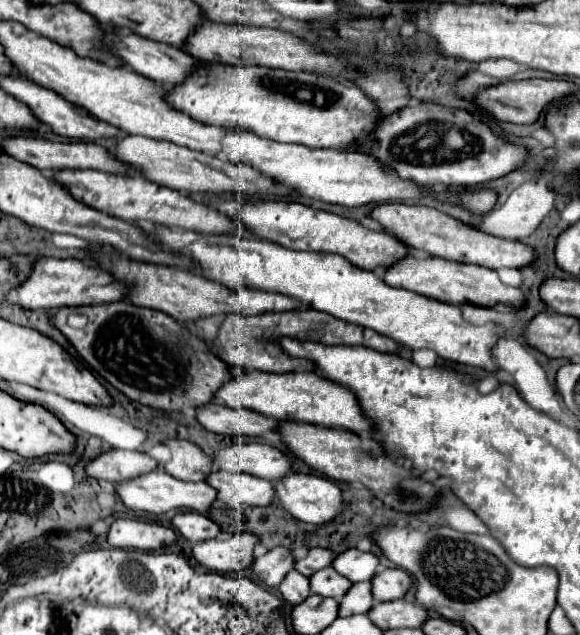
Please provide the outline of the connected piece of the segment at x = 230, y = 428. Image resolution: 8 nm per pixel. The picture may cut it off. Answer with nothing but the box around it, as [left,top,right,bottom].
[197,403,277,435]

